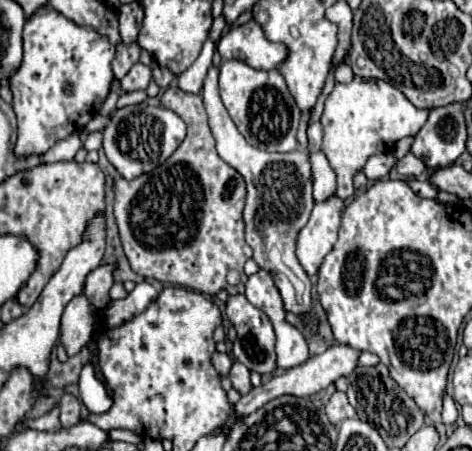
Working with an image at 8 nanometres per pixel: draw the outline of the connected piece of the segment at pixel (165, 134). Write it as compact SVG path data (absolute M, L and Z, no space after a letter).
M128 105L122 109L114 109L110 113L110 121L102 131L102 149L108 161L116 167L116 171L126 177L134 179L142 173L150 173L158 165L162 165L184 141L186 125L184 121L164 107L152 105Z

